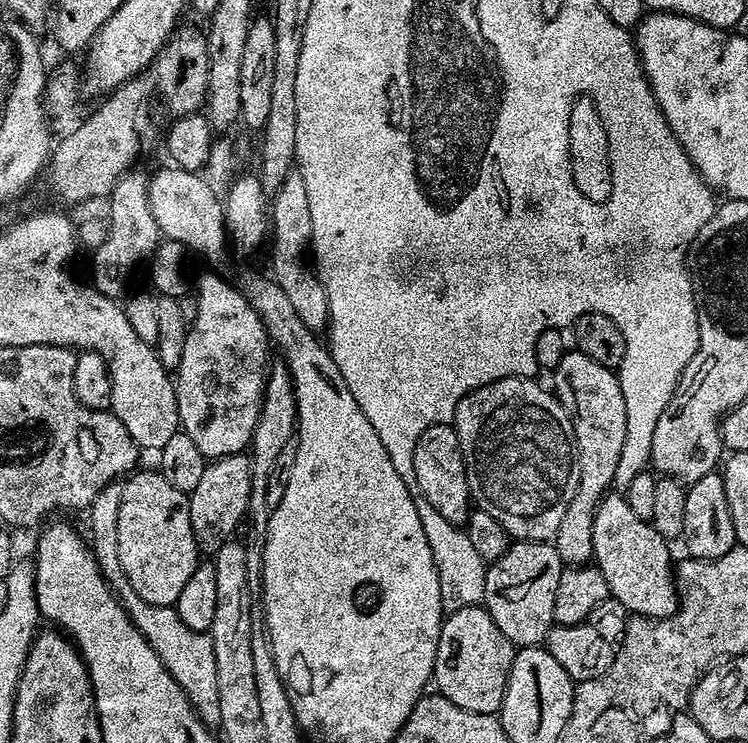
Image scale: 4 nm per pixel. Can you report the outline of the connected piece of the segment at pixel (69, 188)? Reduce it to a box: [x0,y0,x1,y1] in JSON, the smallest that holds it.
[42,27,208,204]

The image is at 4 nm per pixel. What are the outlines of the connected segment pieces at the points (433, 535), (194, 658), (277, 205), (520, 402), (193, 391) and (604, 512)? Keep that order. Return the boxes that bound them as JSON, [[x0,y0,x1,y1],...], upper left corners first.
[[414,494,486,613],[86,480,220,726],[270,174,328,334],[454,376,580,542],[174,276,270,458],[594,495,678,620]]

